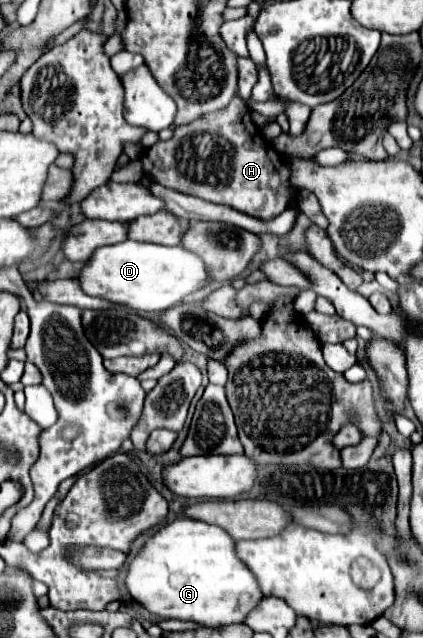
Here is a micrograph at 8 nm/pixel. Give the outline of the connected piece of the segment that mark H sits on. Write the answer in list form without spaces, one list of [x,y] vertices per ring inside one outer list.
[[[239,96],[225,110],[207,114],[187,126],[177,126],[175,136],[147,148],[141,162],[145,174],[151,172],[165,188],[227,204],[261,220],[275,218],[297,198],[297,188],[291,184],[291,168],[259,134],[251,122],[249,106]]]

